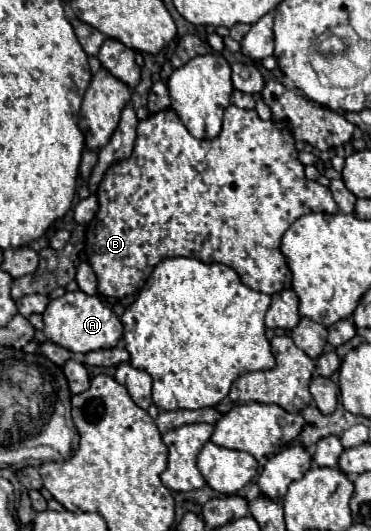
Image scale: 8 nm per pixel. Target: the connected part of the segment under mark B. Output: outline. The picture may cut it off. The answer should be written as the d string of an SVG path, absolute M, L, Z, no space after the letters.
M229 106L223 114L223 128L219 132L217 138L213 140L195 140L189 130L183 126L183 122L177 118L177 114L169 108L169 110L161 110L157 114L149 114L149 118L139 122L137 128L137 140L133 146L133 152L129 158L119 160L115 164L109 166L109 170L105 172L99 190L97 190L97 198L99 198L99 210L95 214L95 218L87 224L87 242L85 242L85 254L87 254L87 262L93 266L97 280L99 280L99 294L103 296L113 296L113 298L123 298L129 294L137 294L147 278L151 276L153 268L165 260L165 258L173 258L173 256L189 256L189 258L197 258L201 262L219 262L225 264L229 268L233 268L241 282L245 286L249 286L251 290L263 292L263 294L277 294L283 290L291 288L291 270L287 266L287 260L281 254L281 238L285 234L285 230L303 214L311 214L311 212L325 212L325 214L337 214L339 208L331 196L331 192L321 186L319 182L313 182L305 176L303 172L303 164L297 158L297 150L295 150L295 140L293 134L289 134L289 130L281 124L281 122L273 122L267 120L263 122L255 110L241 110L237 106Z

